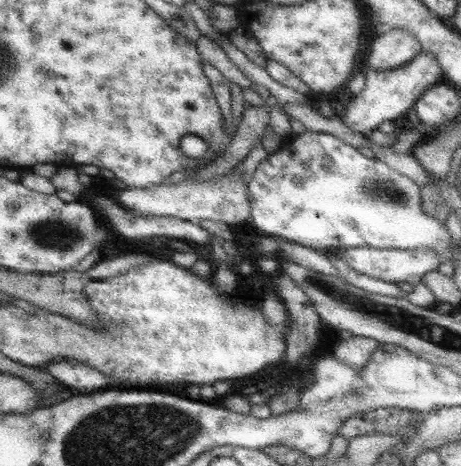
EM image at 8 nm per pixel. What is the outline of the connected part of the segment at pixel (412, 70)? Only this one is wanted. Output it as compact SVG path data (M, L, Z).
M421 50L408 63L396 69L382 71L368 69L364 89L351 98L345 117L341 120L355 132L365 136L369 131L378 129L381 123L403 116L416 100L431 86L444 80L439 61L428 50Z

